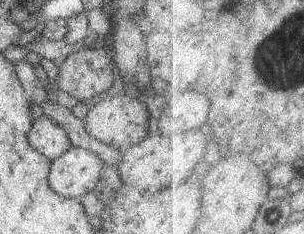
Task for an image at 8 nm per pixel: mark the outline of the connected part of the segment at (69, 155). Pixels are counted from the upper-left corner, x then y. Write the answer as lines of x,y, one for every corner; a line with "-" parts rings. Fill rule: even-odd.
72,146
50,161
49,186
65,198
78,199
93,191
106,175
103,161
95,153

